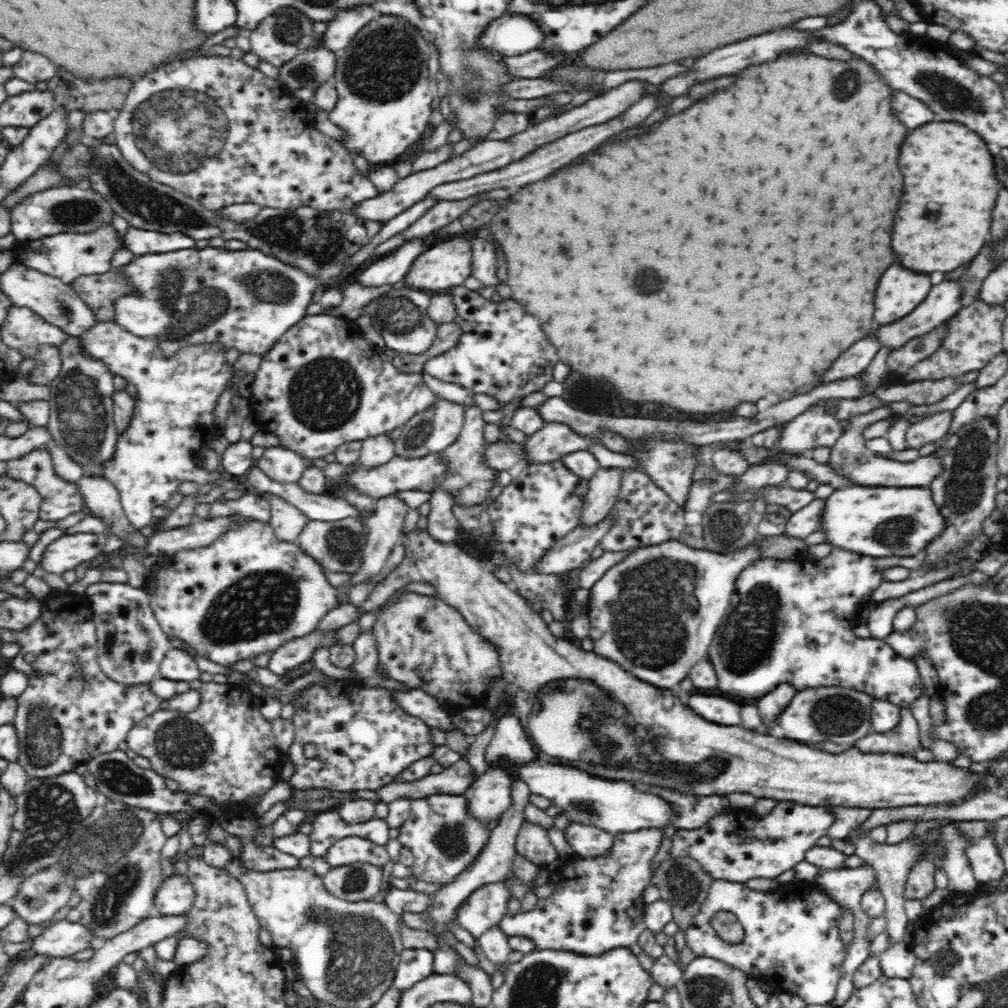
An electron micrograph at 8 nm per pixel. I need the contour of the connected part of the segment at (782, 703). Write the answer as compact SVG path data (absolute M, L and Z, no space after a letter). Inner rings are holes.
M781 684L776 686L776 690L772 690L770 694L762 696L758 700L758 710L763 724L769 728L769 733L779 734L777 716L778 712L782 712L787 704L790 704L797 691L790 684Z

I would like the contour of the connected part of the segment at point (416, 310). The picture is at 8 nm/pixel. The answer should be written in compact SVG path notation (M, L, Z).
M398 285L366 304L362 314L370 316L372 326L384 338L389 354L402 352L424 355L432 348L432 342L438 338L439 324L426 313L430 299L430 296L420 290Z

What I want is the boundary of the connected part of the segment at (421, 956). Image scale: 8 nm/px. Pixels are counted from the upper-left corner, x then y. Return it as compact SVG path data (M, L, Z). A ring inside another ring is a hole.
M405 948L395 970L395 977L390 987L400 991L408 990L417 982L424 980L433 972L434 955L428 949Z

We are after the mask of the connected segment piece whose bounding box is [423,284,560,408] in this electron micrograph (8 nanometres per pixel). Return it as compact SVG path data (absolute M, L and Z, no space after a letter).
M454 285L443 291L452 297L452 303L456 305L456 318L458 327L462 328L462 336L458 338L456 346L447 352L438 354L436 358L426 361L423 370L438 380L454 382L460 386L471 389L474 394L485 394L496 397L502 408L509 402L513 402L520 408L520 401L529 393L542 391L544 385L553 379L552 369L560 360L556 348L546 340L546 334L542 332L538 320L530 316L514 299L503 299L495 302L484 298L478 291L470 290L466 286Z

